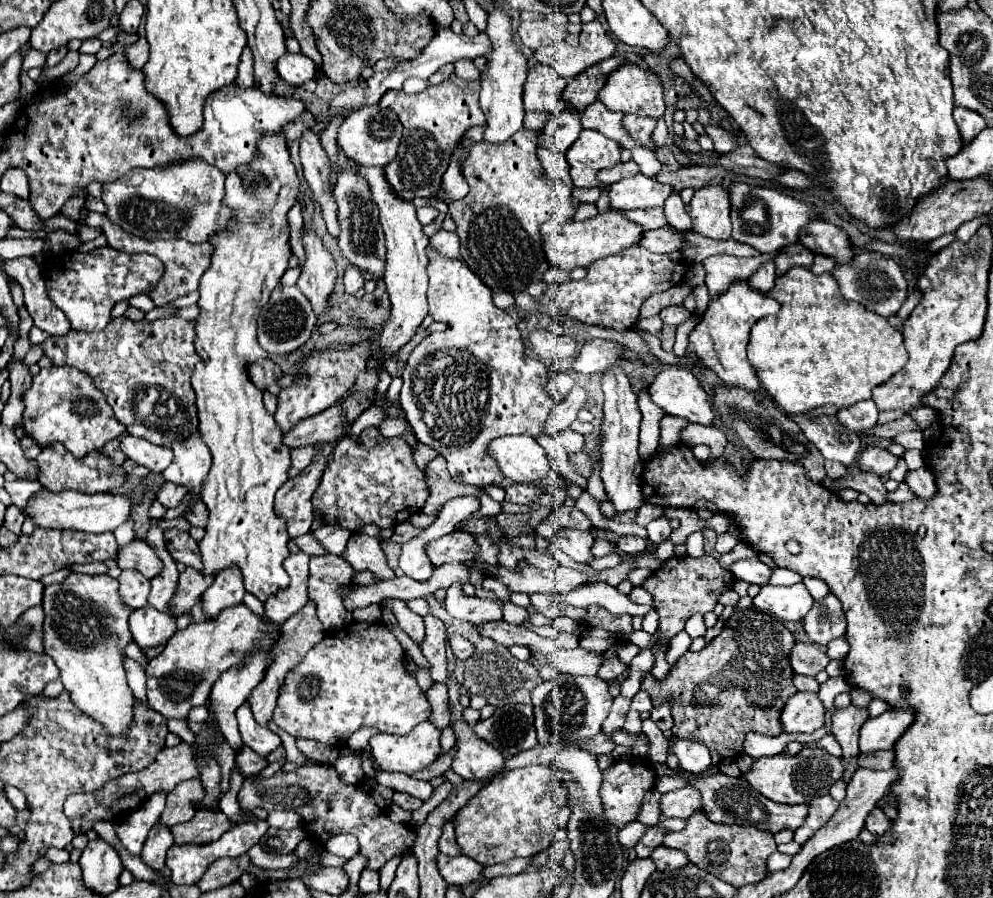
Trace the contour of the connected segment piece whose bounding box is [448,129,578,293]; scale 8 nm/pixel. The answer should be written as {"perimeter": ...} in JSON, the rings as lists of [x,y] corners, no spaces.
{"perimeter":[[[520,129],[502,145],[488,145],[486,141],[468,143],[470,157],[464,163],[464,177],[470,185],[466,199],[452,201],[448,205],[450,217],[456,223],[456,233],[460,237],[460,255],[464,263],[492,289],[520,293],[532,281],[544,281],[544,273],[550,269],[548,257],[544,255],[540,227],[552,213],[564,213],[562,219],[572,219],[578,201],[572,199],[572,187],[554,183],[544,173],[540,175],[540,159],[536,157],[536,135],[528,129]]]}

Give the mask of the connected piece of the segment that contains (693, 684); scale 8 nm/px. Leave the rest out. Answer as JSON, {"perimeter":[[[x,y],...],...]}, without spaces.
{"perimeter":[[[734,609],[732,617],[722,627],[722,633],[718,637],[714,637],[704,649],[700,649],[696,653],[688,651],[686,655],[682,655],[672,665],[672,669],[664,681],[654,679],[652,673],[644,675],[642,689],[650,693],[654,707],[660,707],[670,693],[674,695],[674,705],[672,705],[674,737],[704,743],[710,749],[714,763],[734,761],[742,755],[744,735],[748,731],[772,735],[772,737],[782,733],[782,727],[780,727],[782,707],[798,691],[792,683],[794,671],[788,663],[788,655],[792,653],[792,647],[794,647],[794,637],[780,621],[776,621],[756,609]]]}

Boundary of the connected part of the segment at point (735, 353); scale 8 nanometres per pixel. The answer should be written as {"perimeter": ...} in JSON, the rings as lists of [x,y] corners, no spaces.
{"perimeter":[[[746,279],[734,281],[728,285],[724,293],[720,293],[716,299],[710,299],[706,313],[702,315],[700,323],[692,329],[688,337],[688,353],[694,353],[700,357],[704,367],[710,367],[718,373],[718,377],[732,387],[744,387],[752,393],[758,391],[758,381],[752,363],[748,363],[746,347],[750,341],[750,329],[752,325],[766,317],[780,311],[780,303],[776,299],[768,297],[760,289],[754,289]]]}

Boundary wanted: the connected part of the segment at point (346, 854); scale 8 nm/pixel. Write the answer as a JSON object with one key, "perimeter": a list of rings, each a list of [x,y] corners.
{"perimeter":[[[338,835],[338,837],[330,839],[326,849],[338,857],[350,859],[358,853],[358,843],[356,843],[356,839],[352,839],[352,835]]]}

